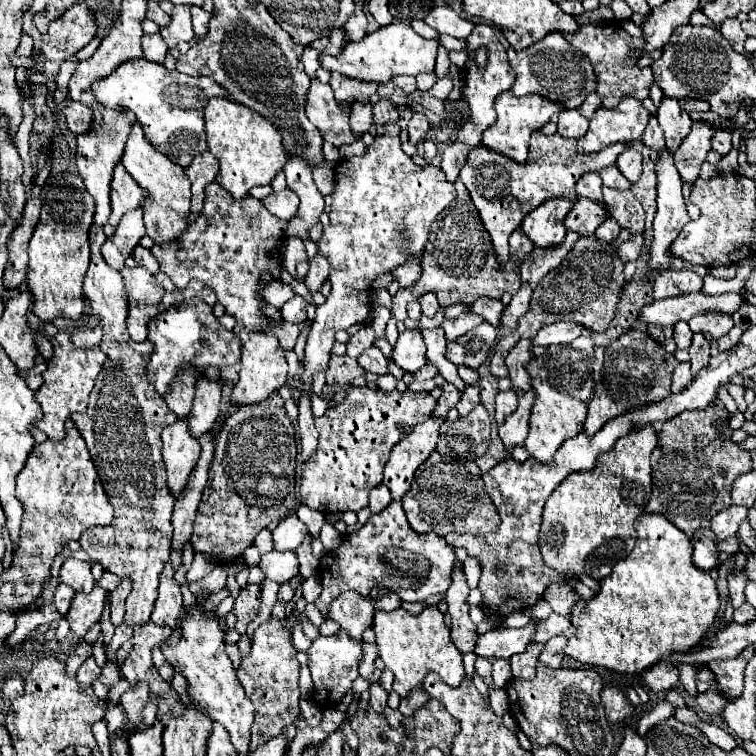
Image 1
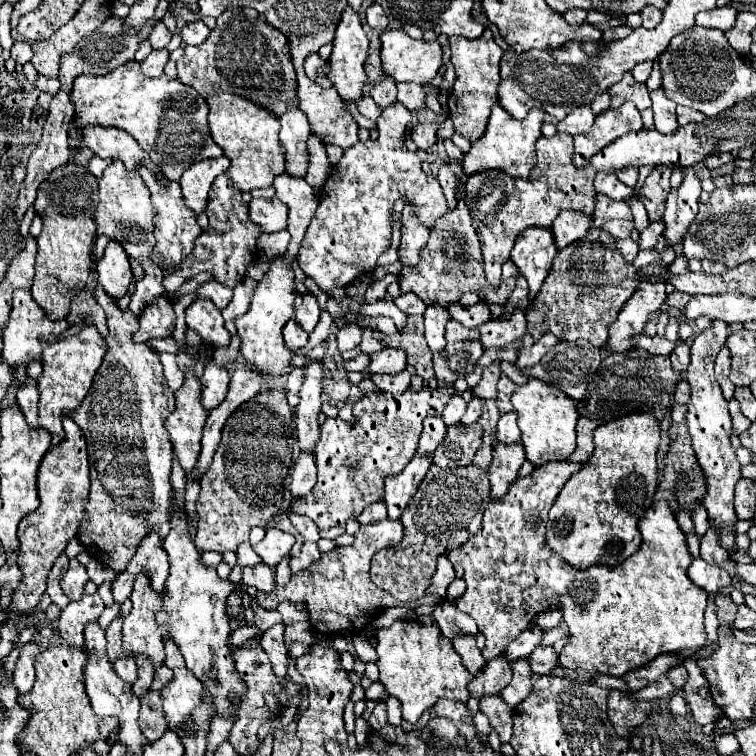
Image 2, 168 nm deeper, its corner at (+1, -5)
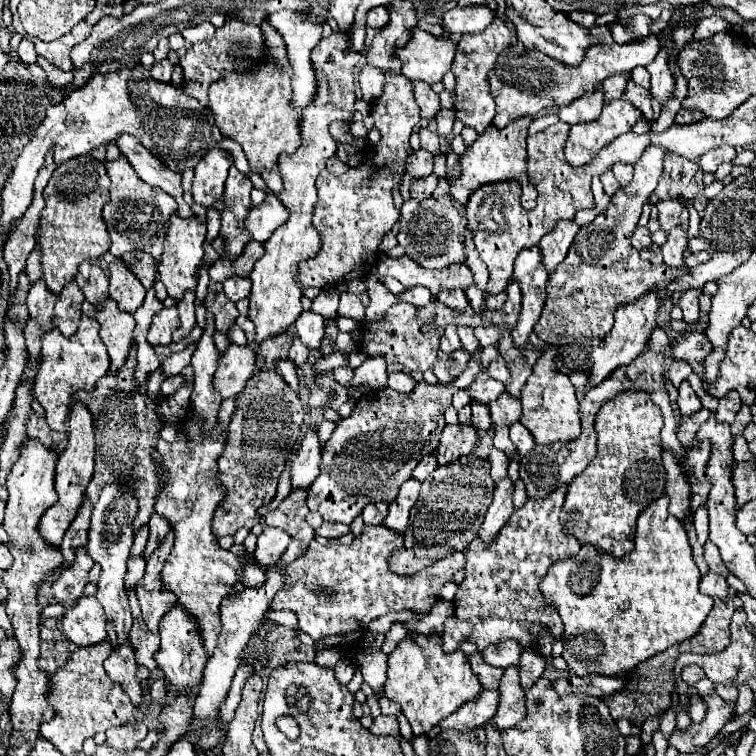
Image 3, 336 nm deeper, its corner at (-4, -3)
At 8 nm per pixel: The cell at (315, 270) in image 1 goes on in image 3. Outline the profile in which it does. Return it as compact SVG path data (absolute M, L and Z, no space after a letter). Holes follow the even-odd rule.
M307 310L297 318L295 330L297 330L301 342L305 342L305 346L309 350L317 350L325 336L325 320L323 320L323 316Z

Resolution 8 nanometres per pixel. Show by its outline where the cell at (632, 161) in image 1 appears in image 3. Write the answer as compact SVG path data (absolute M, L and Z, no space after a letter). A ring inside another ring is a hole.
M617 164L617 166L613 166L613 174L615 174L617 182L619 182L621 186L625 186L625 184L629 184L631 178L633 178L633 166L631 166L631 164Z

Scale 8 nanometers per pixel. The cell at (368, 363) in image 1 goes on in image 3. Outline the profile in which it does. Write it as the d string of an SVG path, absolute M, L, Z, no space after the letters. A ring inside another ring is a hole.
M391 372L389 374L389 388L409 394L409 390L413 390L413 386L415 386L415 380L409 374L405 374L405 372Z

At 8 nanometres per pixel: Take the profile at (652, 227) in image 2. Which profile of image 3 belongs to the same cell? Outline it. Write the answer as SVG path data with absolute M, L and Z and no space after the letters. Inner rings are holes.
M679 200L659 202L657 210L659 210L659 226L663 232L669 232L673 226L679 226L681 222L689 222L689 214Z

